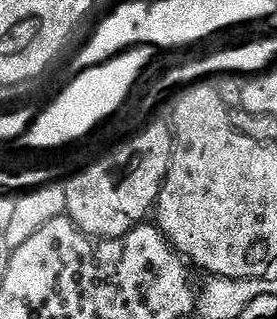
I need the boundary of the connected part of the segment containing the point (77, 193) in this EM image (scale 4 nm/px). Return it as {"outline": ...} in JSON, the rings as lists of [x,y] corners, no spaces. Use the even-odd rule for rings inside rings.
{"outline":[[[153,122],[132,140],[121,142],[111,155],[105,155],[92,166],[71,176],[63,184],[67,216],[94,239],[121,239],[141,226],[155,208],[156,200],[172,160],[172,132],[169,124]]]}

